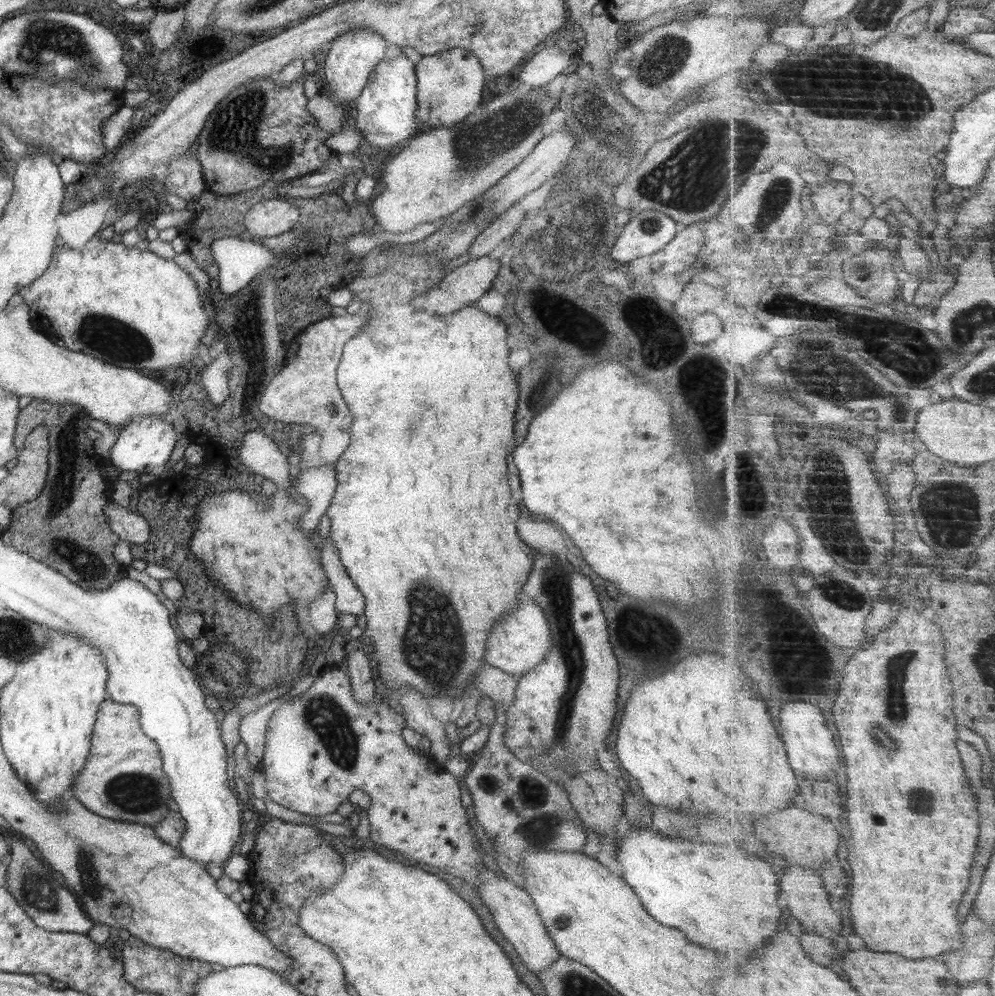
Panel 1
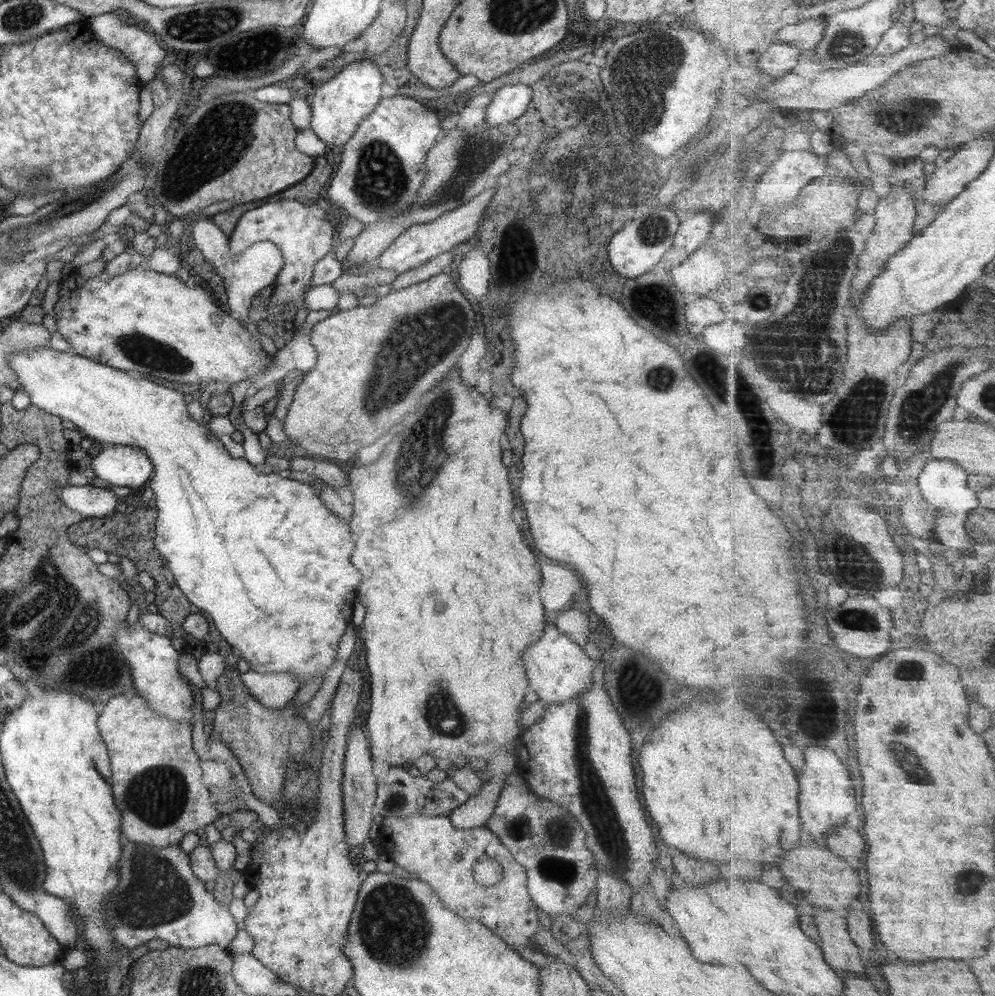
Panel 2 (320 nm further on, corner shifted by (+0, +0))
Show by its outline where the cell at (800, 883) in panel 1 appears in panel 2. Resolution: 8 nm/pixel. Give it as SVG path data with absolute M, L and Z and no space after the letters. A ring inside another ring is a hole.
M814 908L813 914L817 921L823 944L825 960L839 972L856 972L866 979L867 970L860 954L860 948L851 938L846 916L825 909Z

